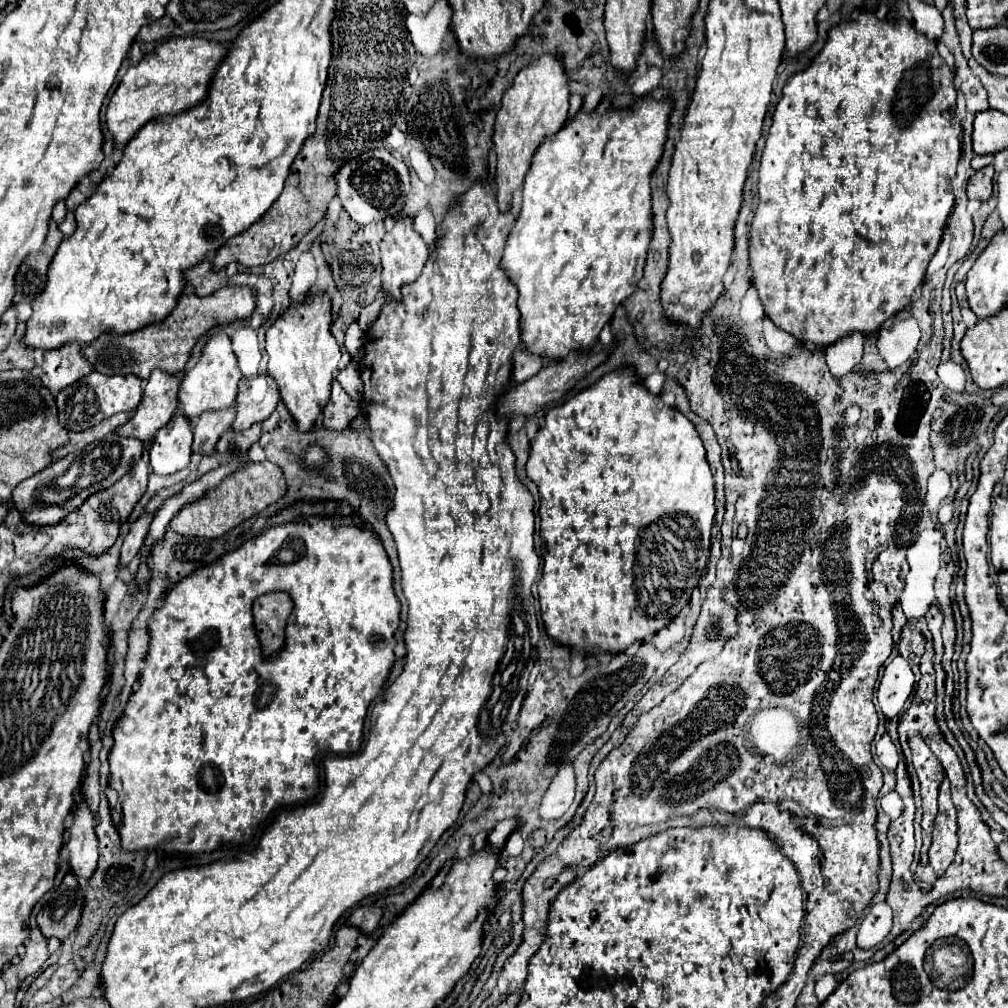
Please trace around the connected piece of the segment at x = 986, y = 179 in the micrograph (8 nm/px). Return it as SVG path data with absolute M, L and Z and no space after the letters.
M991 165L975 171L967 181L967 197L987 201L993 193L991 181L993 181L993 167Z

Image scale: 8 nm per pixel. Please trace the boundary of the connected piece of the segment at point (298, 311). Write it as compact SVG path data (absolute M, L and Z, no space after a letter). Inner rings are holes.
M311 295L309 301L295 309L287 309L269 329L267 329L267 355L269 355L269 375L279 385L279 395L289 409L297 429L311 431L319 419L323 407L331 397L333 373L341 359L339 345L329 331L331 327L331 301L327 295Z

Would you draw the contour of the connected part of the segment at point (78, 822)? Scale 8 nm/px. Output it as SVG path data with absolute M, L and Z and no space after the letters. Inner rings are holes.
M79 799L73 807L73 823L69 829L69 863L77 877L91 877L97 867L97 835L95 817L85 799Z

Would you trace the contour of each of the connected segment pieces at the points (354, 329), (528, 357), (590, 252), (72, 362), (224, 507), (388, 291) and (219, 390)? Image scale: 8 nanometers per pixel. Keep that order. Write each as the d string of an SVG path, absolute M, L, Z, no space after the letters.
M353 323L353 325L347 329L347 333L345 333L345 347L347 347L347 351L351 353L351 357L357 357L361 345L363 345L363 333L361 333L359 325Z
M515 351L513 355L513 385L533 377L541 367L545 365L543 359L527 353L527 351Z
M651 95L641 97L631 109L627 111L605 111L599 115L597 111L593 113L583 113L579 111L573 119L565 123L565 127L543 141L543 145L537 149L533 157L533 165L529 173L525 175L525 185L523 185L523 205L521 213L507 237L507 245L501 257L501 269L505 275L517 285L519 289L519 311L521 311L521 341L527 351L537 353L539 357L545 357L549 361L559 361L563 359L569 351L589 351L597 343L597 335L605 327L605 323L613 317L617 307L635 291L637 281L643 275L645 267L645 257L649 249L649 239L651 239L651 187L649 187L649 177L653 167L657 165L663 143L665 143L665 133L667 133L667 117L671 115L671 103L669 101L655 101Z
M71 341L55 351L45 351L45 361L41 367L33 367L31 373L37 375L43 385L57 395L63 387L79 381L81 377L89 375L93 367L85 357L81 357L83 345L77 341Z
M261 461L261 463L249 463L241 469L241 473L233 473L231 477L225 477L219 487L211 489L195 501L193 505L185 505L171 521L171 529L181 533L181 535L197 535L197 537L207 537L207 539L217 539L237 527L239 523L251 519L265 507L277 503L283 495L287 493L285 477L277 465L271 461Z
M403 217L395 223L391 233L385 233L381 241L381 263L383 263L383 287L381 291L385 295L391 295L395 301L401 299L401 287L407 283L413 283L419 275L429 257L429 249L419 233L413 231L413 219Z
M219 331L209 337L201 361L185 373L185 379L179 389L179 411L189 421L195 421L205 411L219 411L227 409L235 403L237 397L237 383L241 379L241 371L237 367L237 357L231 349L231 339Z

